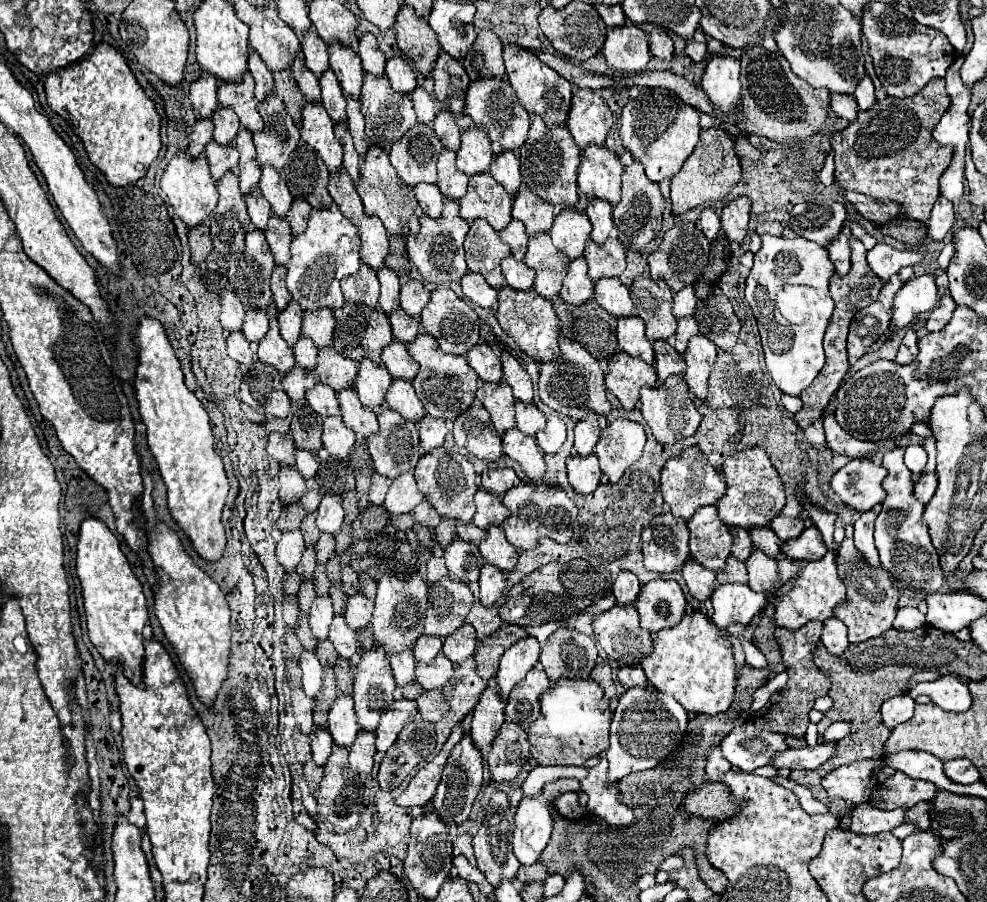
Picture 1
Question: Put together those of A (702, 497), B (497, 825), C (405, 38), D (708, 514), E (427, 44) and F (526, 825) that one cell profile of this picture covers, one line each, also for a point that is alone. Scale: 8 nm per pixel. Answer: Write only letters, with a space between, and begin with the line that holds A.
A
B
C E
D
F

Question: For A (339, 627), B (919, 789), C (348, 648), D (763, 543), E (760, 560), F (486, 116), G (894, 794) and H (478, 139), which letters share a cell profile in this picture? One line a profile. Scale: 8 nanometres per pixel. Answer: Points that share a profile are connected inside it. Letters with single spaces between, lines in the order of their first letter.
A C
B G
D
E
F
H

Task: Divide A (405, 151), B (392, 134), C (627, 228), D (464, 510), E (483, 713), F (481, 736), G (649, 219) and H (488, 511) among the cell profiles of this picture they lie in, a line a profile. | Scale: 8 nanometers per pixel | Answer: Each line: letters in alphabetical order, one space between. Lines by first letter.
A
B
C G
D
E F
H

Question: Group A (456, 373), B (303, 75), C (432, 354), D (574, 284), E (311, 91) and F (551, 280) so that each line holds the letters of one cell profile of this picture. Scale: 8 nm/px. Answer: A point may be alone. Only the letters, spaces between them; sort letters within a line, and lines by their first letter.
A C
B E
D
F

